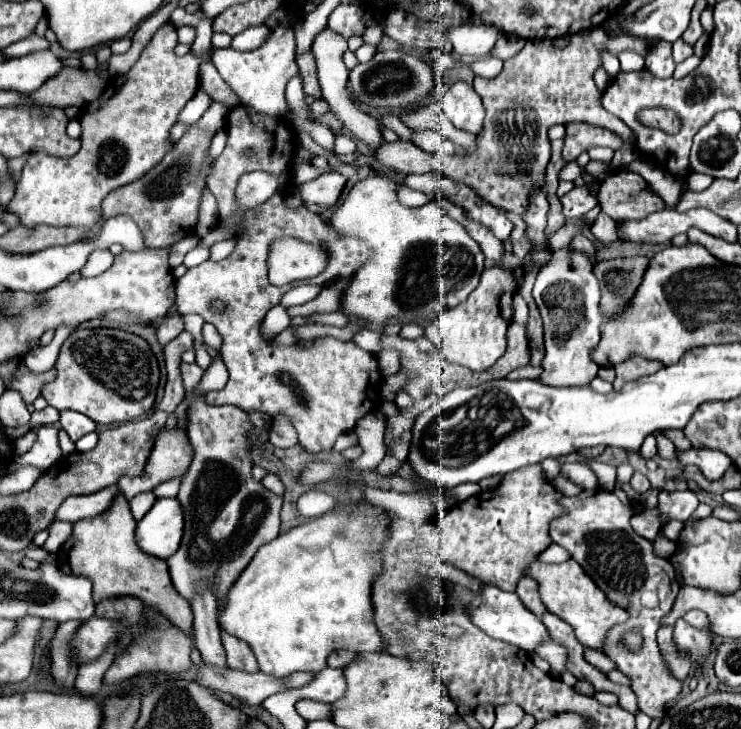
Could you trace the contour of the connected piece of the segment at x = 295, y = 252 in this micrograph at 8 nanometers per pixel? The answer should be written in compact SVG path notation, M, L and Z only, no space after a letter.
M278 238L268 252L268 278L276 284L288 284L300 278L318 276L328 266L324 244L308 244L298 238Z

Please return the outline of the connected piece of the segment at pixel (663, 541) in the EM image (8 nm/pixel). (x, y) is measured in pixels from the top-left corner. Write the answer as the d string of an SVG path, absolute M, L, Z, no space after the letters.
M660 530L654 540L654 553L657 556L667 558L669 555L671 556L676 550L676 543L665 538Z

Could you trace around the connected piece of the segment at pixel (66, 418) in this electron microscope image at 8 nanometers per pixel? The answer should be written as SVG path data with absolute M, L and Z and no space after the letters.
M72 410L60 412L60 426L68 432L68 436L70 436L72 442L76 442L84 434L96 430L96 424L88 416L84 416L80 412L72 412Z

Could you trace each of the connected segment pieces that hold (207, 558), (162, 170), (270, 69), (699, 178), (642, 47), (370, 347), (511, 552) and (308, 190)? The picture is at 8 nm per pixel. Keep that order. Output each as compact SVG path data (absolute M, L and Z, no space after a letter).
M182 362L180 370L186 398L190 400L186 432L194 448L194 458L176 496L184 510L184 538L178 552L166 562L172 584L182 596L190 600L194 582L198 578L208 578L218 602L222 602L226 590L248 566L256 550L278 536L282 496L272 494L260 482L254 482L250 474L252 460L248 450L252 444L248 442L248 434L266 440L268 432L258 432L240 408L210 406L204 394L192 396L204 376L204 370L198 364Z
M218 102L218 106L210 106L204 116L188 128L188 132L172 146L172 150L158 162L150 172L142 178L112 190L104 202L104 218L112 218L118 214L128 214L138 228L142 230L146 248L170 248L188 234L196 232L198 224L198 208L202 200L202 190L206 188L206 178L212 170L212 160L208 154L212 136L216 130L226 126L228 108Z
M274 28L270 38L258 48L250 52L238 52L234 48L214 48L212 62L222 76L222 80L232 88L232 92L240 98L242 106L254 108L260 114L268 114L274 118L282 118L286 114L285 90L288 80L298 74L298 64L294 60L294 30Z
M690 174L686 178L686 186L692 190L692 192L698 192L698 190L706 190L710 184L712 184L712 176L706 176L706 174Z
M602 28L584 30L582 34L574 34L570 38L570 44L562 50L554 50L550 40L528 40L526 46L516 56L504 60L504 68L498 76L474 78L474 90L480 94L484 108L486 108L486 126L484 126L484 134L478 136L478 152L476 154L464 156L464 158L458 158L458 156L440 158L436 154L428 154L428 152L420 150L412 142L398 140L394 143L382 144L374 156L380 164L384 164L396 172L404 172L404 174L442 172L442 174L450 176L452 180L474 188L478 194L482 194L494 206L504 208L504 210L514 212L514 214L522 214L522 210L526 210L528 192L542 186L544 168L546 168L546 162L550 158L550 144L548 144L548 136L546 136L550 126L570 124L570 122L588 122L594 126L614 130L616 134L620 134L624 138L624 142L632 142L630 128L622 120L618 120L614 114L606 112L600 106L600 92L594 84L594 72L602 66L602 52L604 50L612 52L614 56L618 56L620 52L626 52L626 50L634 50L634 52L646 56L656 42L658 42L658 38L624 38L624 36L612 40L612 38L606 38Z
M363 328L357 332L352 341L358 345L360 348L366 350L367 352L378 357L378 354L384 351L382 348L382 343L377 339L373 338L373 335L367 335L367 328Z
M534 464L506 474L504 482L494 490L484 490L456 504L446 514L424 522L418 532L442 562L452 564L466 576L512 592L524 576L526 564L536 560L534 554L552 542L548 522L562 514L558 498L562 494L542 478L540 466Z
M326 172L316 180L302 184L300 194L306 204L312 202L320 206L334 206L344 184L346 184L346 178L340 172Z

